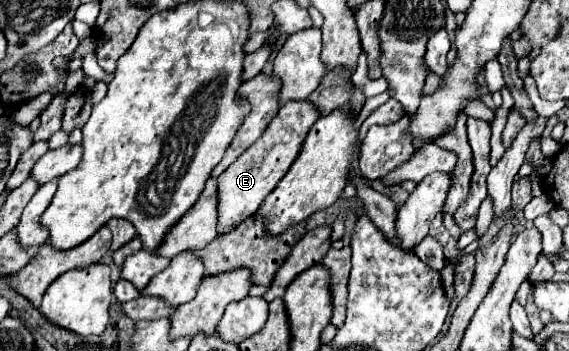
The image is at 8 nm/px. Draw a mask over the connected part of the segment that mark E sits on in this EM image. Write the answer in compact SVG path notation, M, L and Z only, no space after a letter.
M286 101L280 107L280 113L268 125L264 135L242 153L220 177L218 177L218 235L232 231L240 221L254 215L268 193L280 183L280 179L292 167L292 161L300 155L300 143L308 135L308 129L322 117L316 105L304 101Z

